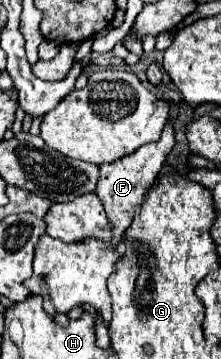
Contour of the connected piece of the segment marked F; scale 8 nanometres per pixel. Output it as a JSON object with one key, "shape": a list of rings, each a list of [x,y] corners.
{"shape":[[[169,122],[165,126],[165,134],[161,136],[161,140],[149,144],[149,146],[141,146],[137,152],[123,156],[111,164],[101,164],[101,182],[97,184],[97,196],[101,198],[101,204],[105,206],[105,212],[109,214],[109,222],[111,222],[111,232],[113,232],[113,246],[119,246],[123,232],[127,230],[129,222],[135,216],[137,206],[143,202],[145,198],[145,190],[147,186],[151,188],[151,184],[155,182],[155,178],[159,176],[159,170],[167,158],[167,154],[171,152],[175,144],[175,132],[173,132],[173,124]]]}

